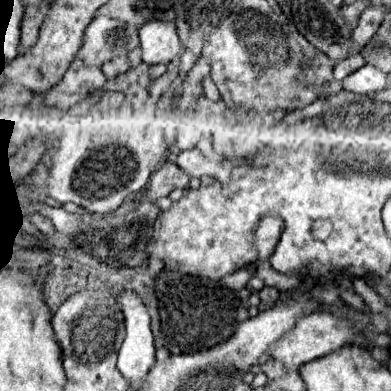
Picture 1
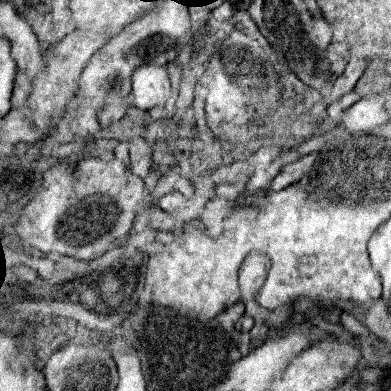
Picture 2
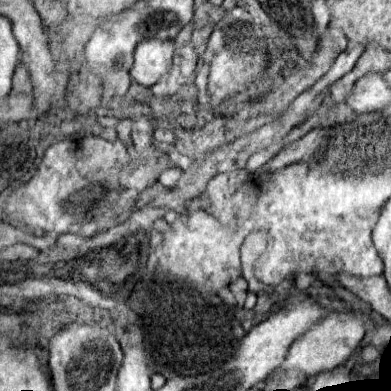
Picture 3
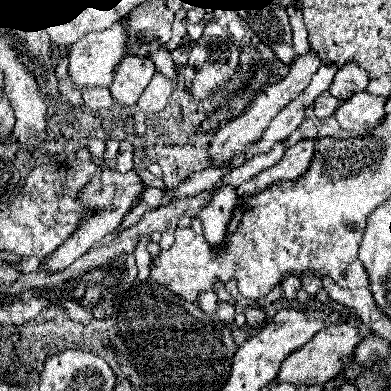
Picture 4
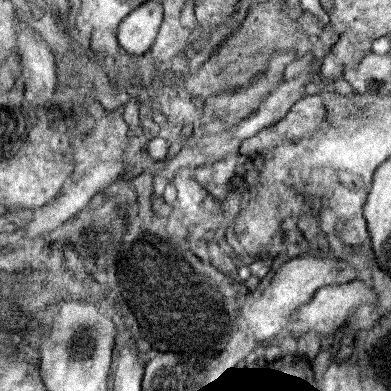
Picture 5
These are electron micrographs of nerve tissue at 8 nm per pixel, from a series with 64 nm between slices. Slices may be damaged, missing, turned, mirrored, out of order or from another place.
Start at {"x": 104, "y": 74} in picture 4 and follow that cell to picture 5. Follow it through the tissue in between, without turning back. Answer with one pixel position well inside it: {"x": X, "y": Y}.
{"x": 105, "y": 4}

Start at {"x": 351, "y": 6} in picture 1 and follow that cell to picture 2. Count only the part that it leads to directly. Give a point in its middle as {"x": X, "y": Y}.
{"x": 339, "y": 54}

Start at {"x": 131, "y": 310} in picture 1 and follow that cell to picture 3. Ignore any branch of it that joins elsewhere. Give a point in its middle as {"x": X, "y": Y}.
{"x": 134, "y": 379}

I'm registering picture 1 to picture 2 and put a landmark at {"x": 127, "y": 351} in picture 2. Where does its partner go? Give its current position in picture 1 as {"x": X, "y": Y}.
{"x": 137, "y": 305}

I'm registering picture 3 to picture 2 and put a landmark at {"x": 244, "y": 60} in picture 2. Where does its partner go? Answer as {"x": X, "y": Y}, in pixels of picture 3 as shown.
{"x": 246, "y": 37}

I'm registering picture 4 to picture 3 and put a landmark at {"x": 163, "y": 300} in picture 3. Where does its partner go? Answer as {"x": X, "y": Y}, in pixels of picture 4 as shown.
{"x": 151, "y": 319}

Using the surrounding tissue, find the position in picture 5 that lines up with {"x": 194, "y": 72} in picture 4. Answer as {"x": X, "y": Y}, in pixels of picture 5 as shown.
{"x": 202, "y": 24}

